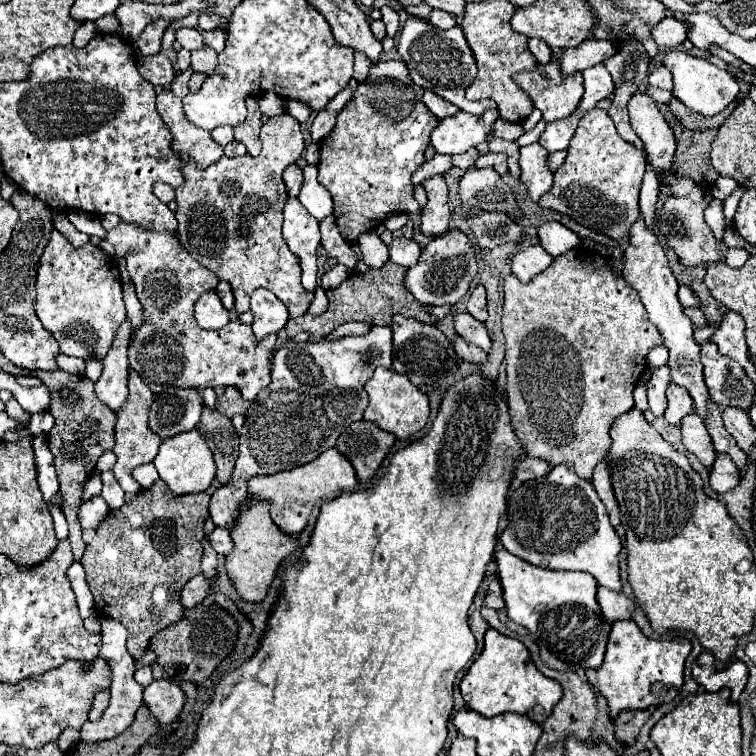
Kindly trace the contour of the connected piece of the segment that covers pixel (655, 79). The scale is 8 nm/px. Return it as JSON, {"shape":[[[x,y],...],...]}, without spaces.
{"shape":[[[659,66],[659,68],[655,68],[655,70],[649,74],[649,84],[657,86],[657,88],[673,90],[673,78],[671,78],[671,72],[669,72],[669,68],[665,68],[665,66]]]}

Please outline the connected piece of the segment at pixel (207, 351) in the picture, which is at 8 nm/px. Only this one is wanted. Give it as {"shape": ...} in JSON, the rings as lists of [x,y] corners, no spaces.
{"shape":[[[119,222],[115,228],[107,232],[107,240],[115,246],[117,256],[121,256],[127,262],[127,270],[131,274],[131,280],[135,284],[137,298],[143,306],[143,324],[135,330],[131,342],[129,342],[129,364],[131,368],[143,378],[143,382],[157,394],[165,388],[225,388],[235,386],[245,400],[253,400],[261,388],[269,384],[269,356],[275,350],[277,334],[267,334],[265,338],[253,336],[253,330],[249,324],[241,324],[239,320],[231,320],[227,326],[215,332],[207,332],[197,326],[193,318],[193,306],[197,298],[215,288],[219,284],[219,278],[213,276],[211,270],[201,266],[183,246],[181,242],[169,234],[169,232],[157,232],[157,230],[145,230],[137,224]]]}

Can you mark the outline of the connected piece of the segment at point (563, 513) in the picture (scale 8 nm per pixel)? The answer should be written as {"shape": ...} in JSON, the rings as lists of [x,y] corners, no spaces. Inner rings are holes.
{"shape":[[[571,464],[553,466],[549,476],[529,480],[509,498],[507,524],[501,544],[529,564],[551,570],[589,572],[599,586],[621,592],[619,558],[621,540],[609,524],[603,502],[591,482],[579,478]]]}

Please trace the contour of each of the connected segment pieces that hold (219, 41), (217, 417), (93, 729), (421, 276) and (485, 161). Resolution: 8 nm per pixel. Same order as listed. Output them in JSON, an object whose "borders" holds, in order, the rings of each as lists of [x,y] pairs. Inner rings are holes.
{"borders":[[[[199,26],[196,29],[200,33],[206,33],[206,37],[210,37],[210,41],[212,41],[212,48],[216,49],[216,52],[219,54],[225,48],[225,37],[222,30],[216,29],[212,31],[204,31]]],[[[203,404],[199,434],[205,438],[207,446],[213,452],[217,464],[217,480],[221,484],[227,484],[237,460],[237,430],[233,428],[231,418]]],[[[99,616],[101,620],[101,636],[103,636],[103,646],[101,646],[101,652],[99,656],[109,662],[109,668],[111,668],[111,704],[107,706],[107,710],[103,712],[103,716],[97,720],[97,722],[87,722],[87,730],[85,730],[85,724],[81,728],[81,740],[109,740],[109,738],[115,738],[117,734],[121,734],[131,722],[133,722],[133,716],[137,712],[137,708],[143,704],[143,686],[135,682],[133,678],[133,672],[135,672],[135,662],[131,660],[131,654],[127,652],[125,648],[125,640],[127,640],[127,630],[113,618],[103,618]]],[[[451,230],[445,236],[433,238],[423,248],[419,262],[407,268],[403,286],[423,306],[443,306],[443,304],[453,306],[469,290],[469,282],[475,278],[475,272],[477,272],[477,260],[473,246],[469,244],[469,238],[459,230]]],[[[489,152],[489,154],[479,156],[477,162],[475,162],[475,166],[477,166],[477,168],[491,166],[493,170],[499,172],[499,176],[503,176],[503,174],[507,172],[507,156],[505,156],[505,154],[493,154],[493,152]]]]}

